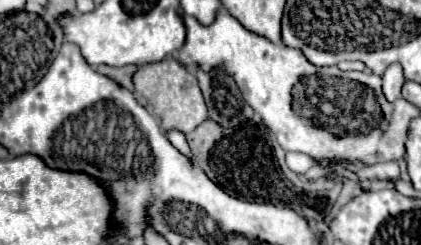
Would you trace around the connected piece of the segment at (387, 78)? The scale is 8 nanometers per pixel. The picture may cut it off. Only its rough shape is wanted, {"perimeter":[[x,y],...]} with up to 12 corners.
{"perimeter":[[391,64],[383,74],[383,94],[389,102],[401,96],[403,68]]}

